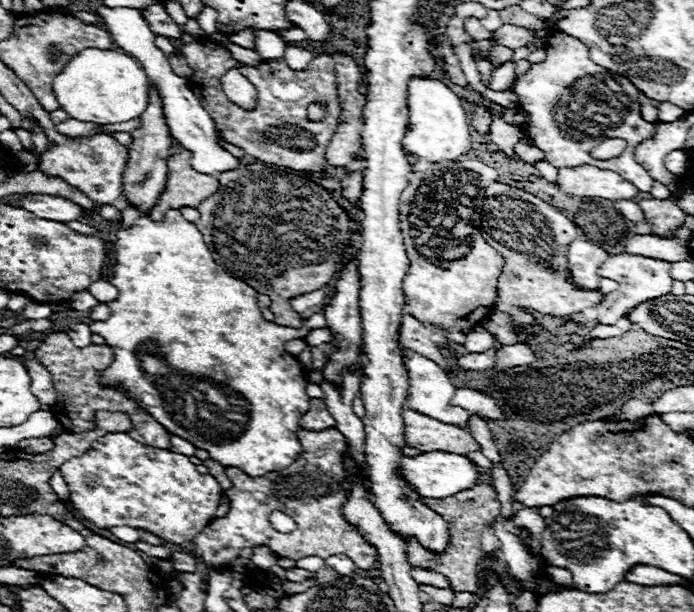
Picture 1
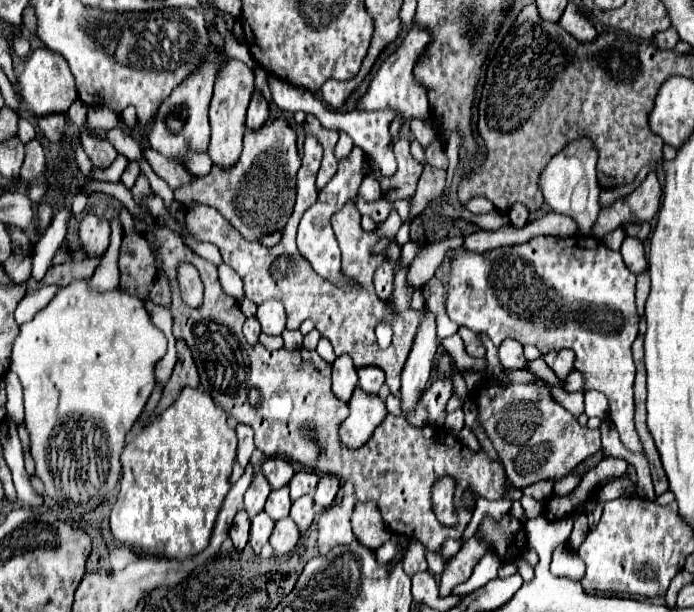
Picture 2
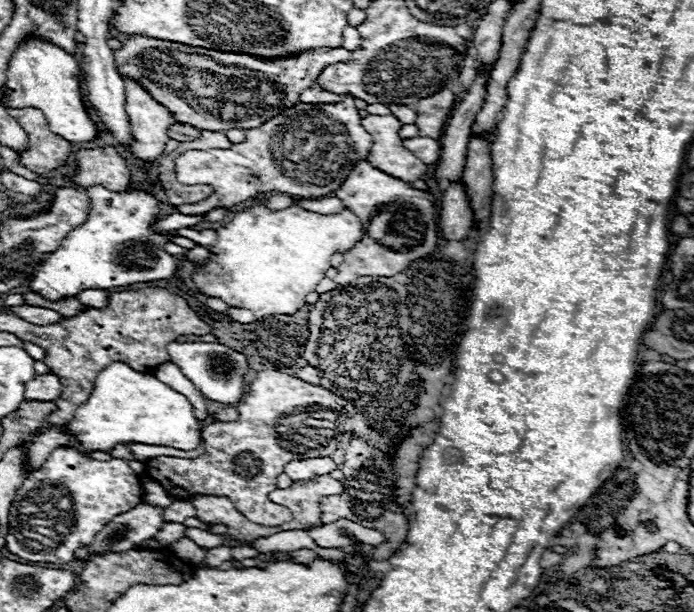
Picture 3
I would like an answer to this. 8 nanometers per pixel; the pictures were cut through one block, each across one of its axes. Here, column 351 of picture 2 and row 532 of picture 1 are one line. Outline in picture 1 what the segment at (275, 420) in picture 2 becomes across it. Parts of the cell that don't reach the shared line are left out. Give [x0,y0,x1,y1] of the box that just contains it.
[406,484,500,594]

